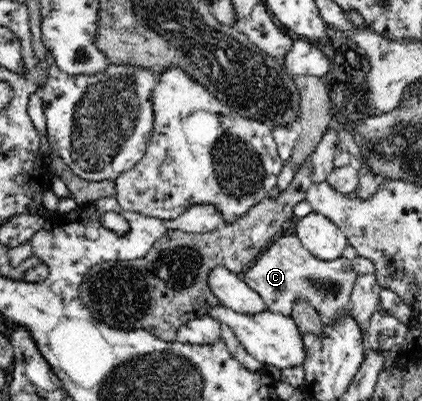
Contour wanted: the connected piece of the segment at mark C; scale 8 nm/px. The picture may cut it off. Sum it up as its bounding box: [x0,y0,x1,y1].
[242,234,358,325]

